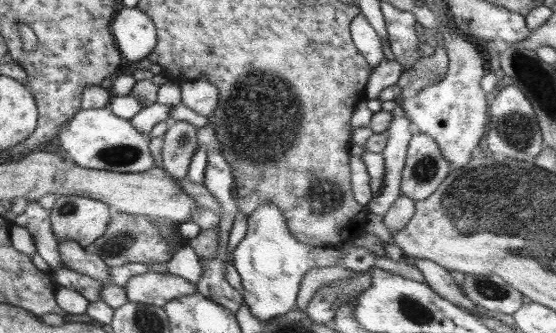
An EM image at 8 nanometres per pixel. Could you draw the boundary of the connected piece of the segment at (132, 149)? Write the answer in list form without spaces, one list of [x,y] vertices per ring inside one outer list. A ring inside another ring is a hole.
[[[108,107],[80,109],[58,132],[58,145],[70,155],[69,159],[90,170],[140,173],[142,170],[154,168],[154,154],[150,150],[150,143],[150,135],[138,132],[130,120],[116,117]]]

